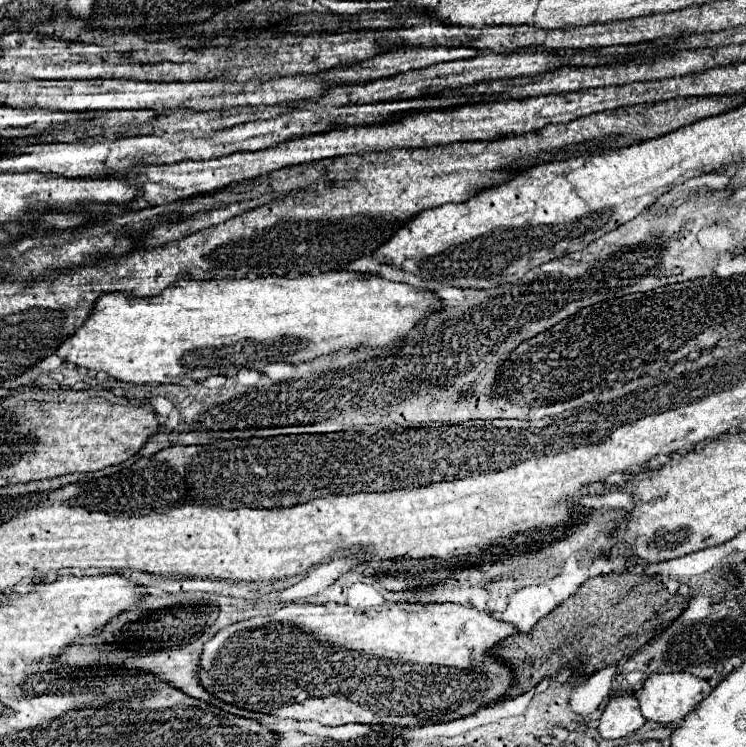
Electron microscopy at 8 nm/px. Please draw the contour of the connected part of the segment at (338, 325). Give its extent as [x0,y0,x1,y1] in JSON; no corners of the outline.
[57,271,441,383]

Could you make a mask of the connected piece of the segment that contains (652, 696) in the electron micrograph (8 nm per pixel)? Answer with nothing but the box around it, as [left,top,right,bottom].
[637,673,713,723]

